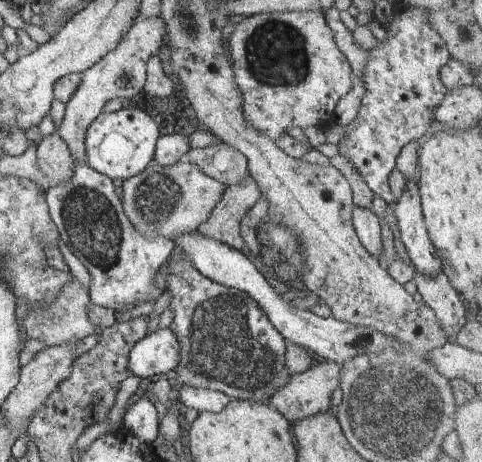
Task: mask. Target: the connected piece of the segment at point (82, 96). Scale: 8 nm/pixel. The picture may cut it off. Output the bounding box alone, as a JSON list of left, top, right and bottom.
[56,16,165,163]

